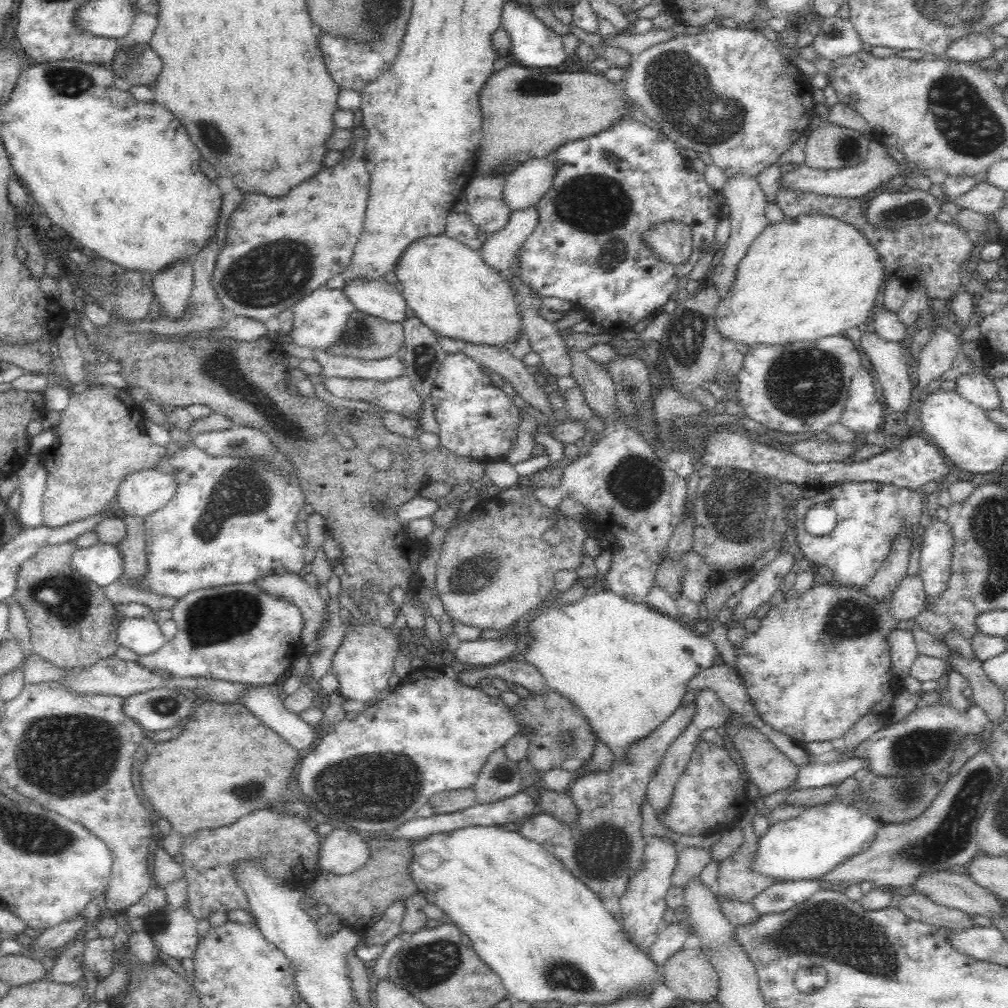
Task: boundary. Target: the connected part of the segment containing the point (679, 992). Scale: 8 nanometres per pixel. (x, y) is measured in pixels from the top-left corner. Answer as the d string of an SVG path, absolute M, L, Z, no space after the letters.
M700 947L692 949L682 948L663 963L664 983L673 990L678 1000L696 1003L712 1002L714 998L717 998L719 976L708 958L709 956Z

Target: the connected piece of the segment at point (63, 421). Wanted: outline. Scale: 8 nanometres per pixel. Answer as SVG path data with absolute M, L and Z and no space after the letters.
M108 384L92 385L83 392L69 394L67 407L60 411L60 424L52 431L53 442L39 454L47 470L42 496L44 526L64 526L100 514L114 502L118 485L127 474L154 469L156 462L166 455L164 446L151 442L143 420L136 415L124 394Z

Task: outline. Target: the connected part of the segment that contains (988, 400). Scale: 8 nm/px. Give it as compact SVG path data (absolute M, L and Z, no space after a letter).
M978 371L962 374L955 381L955 385L958 394L985 411L998 409L1000 406L997 388L985 374Z

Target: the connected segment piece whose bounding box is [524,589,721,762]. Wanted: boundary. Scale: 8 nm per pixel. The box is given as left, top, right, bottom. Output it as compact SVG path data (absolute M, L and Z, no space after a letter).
M604 589L596 592L590 590L581 600L572 602L572 604L557 605L551 599L544 605L540 614L534 616L531 622L528 622L528 635L532 637L530 646L526 648L524 653L524 661L532 664L541 672L544 678L545 687L552 689L556 693L570 699L574 706L587 718L589 725L595 732L598 739L601 739L604 744L607 744L614 757L619 762L628 762L628 745L647 737L653 730L656 730L678 707L681 706L683 697L688 692L688 682L692 680L695 674L701 670L709 668L714 658L720 658L720 654L716 646L711 642L710 638L704 634L696 634L692 632L691 626L684 622L684 619L672 619L663 613L658 612L653 607L647 604L636 604L635 602L628 602L628 599L622 598L612 591Z

